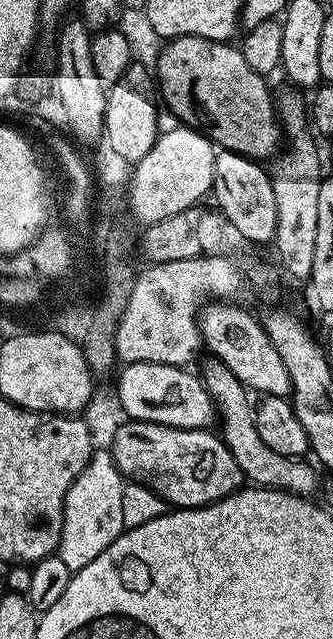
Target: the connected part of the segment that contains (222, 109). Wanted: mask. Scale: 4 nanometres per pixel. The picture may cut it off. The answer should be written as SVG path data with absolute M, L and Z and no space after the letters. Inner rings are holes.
M190 35L168 40L164 46L155 66L155 79L163 103L165 98L166 105L181 118L178 120L184 126L204 133L218 148L245 155L248 159L265 161L269 154L272 156L278 150L279 116L275 110L274 96L269 96L269 87L265 84L268 83L266 76L249 68L247 61L243 61L243 53L236 46Z

